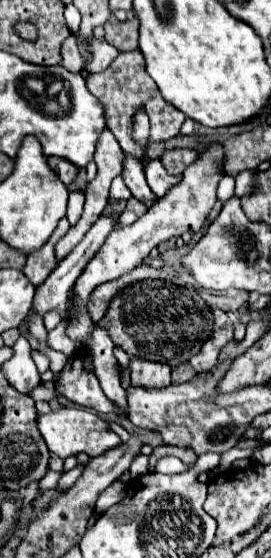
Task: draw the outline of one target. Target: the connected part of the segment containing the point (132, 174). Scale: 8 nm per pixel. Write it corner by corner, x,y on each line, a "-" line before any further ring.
126,156
122,176
124,176
124,182
126,182
126,186
130,188
130,192
132,192
132,196
134,196
136,200
140,200
142,204
146,204
148,208
150,208
152,204
156,204
158,196
152,196
152,190
148,188
146,180
144,180
142,164
140,164
138,160
134,160
132,156

